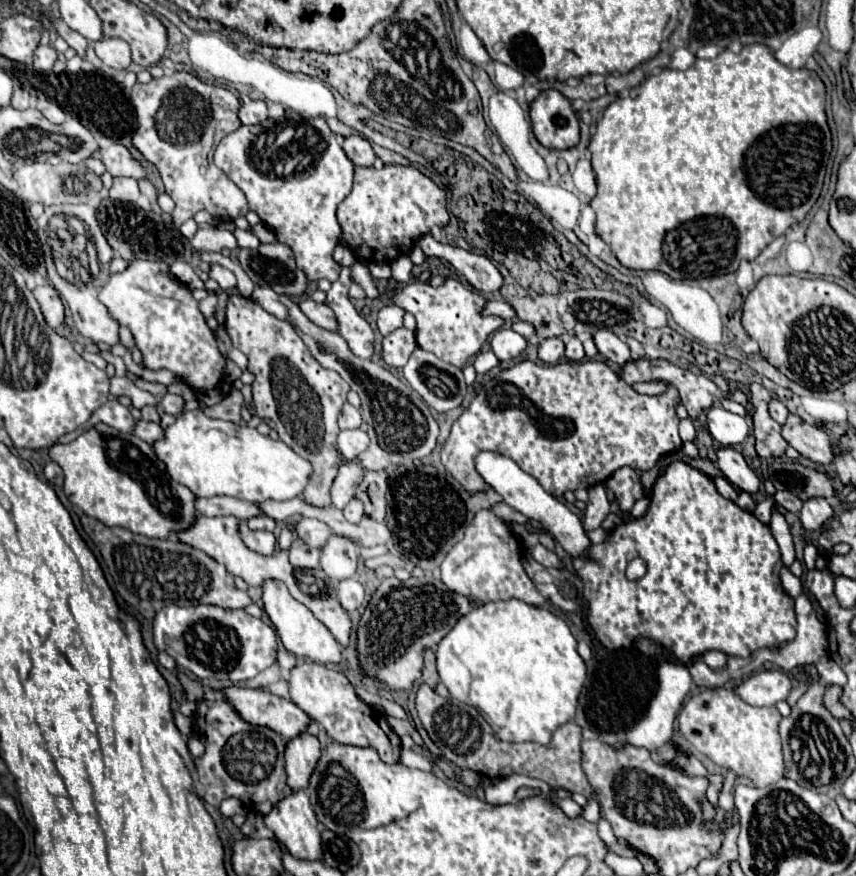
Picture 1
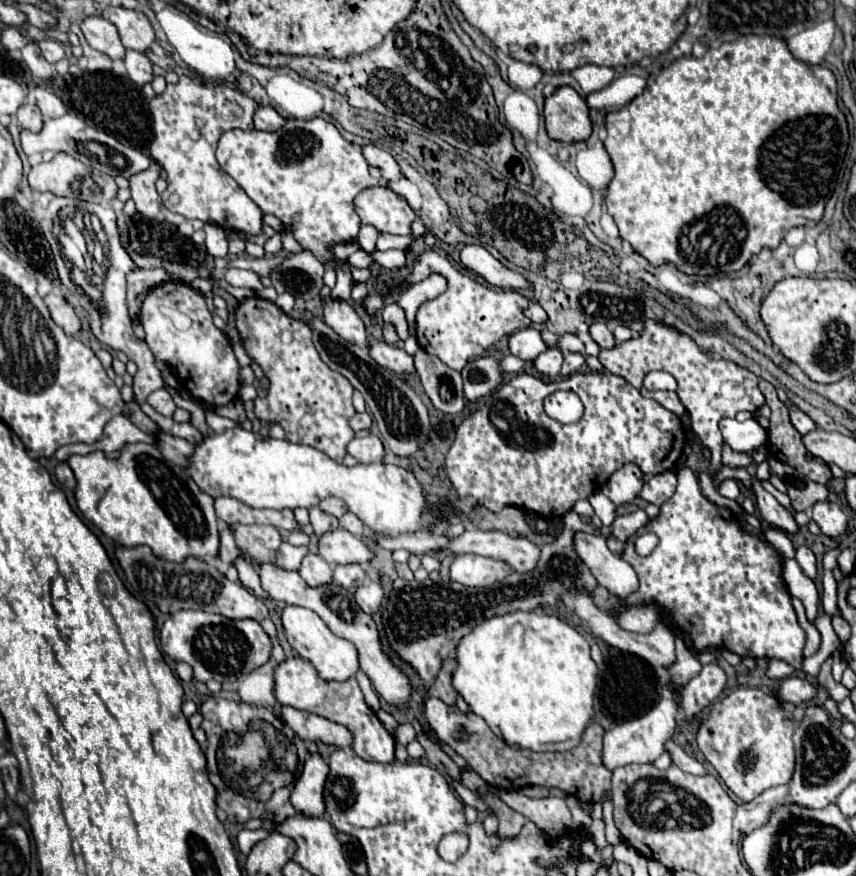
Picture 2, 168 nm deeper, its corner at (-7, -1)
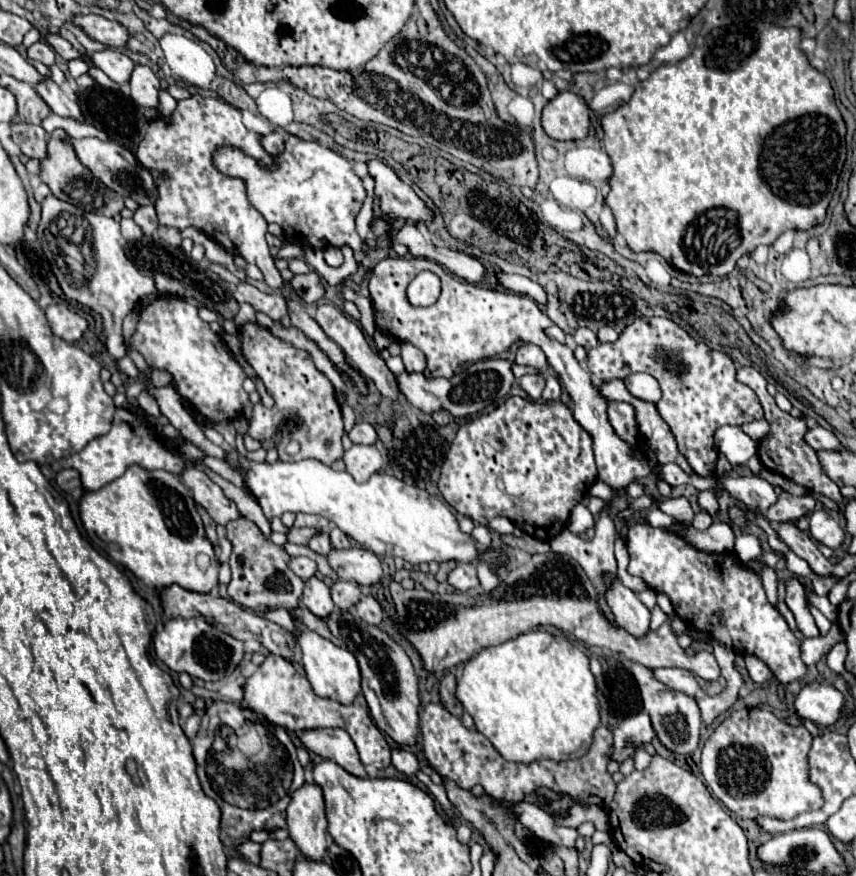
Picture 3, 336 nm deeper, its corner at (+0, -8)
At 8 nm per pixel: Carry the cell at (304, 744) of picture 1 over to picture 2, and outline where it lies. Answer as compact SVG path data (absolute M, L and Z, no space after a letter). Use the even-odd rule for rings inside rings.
M320 753L308 755L302 775L296 781L290 801L296 811L308 815L308 817L320 817L324 815L324 801L322 801L322 789L328 775L328 765L322 759Z

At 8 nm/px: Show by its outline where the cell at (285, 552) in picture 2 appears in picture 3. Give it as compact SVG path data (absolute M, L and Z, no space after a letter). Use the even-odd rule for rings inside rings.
M305 556L291 558L291 570L303 580L309 580L309 578L317 576L317 564L311 558L305 558Z

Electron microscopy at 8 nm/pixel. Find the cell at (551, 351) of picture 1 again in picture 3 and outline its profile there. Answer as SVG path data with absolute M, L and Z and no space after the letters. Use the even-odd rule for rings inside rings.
M521 376L519 378L519 386L533 398L533 400L541 400L541 392L545 386L545 376Z

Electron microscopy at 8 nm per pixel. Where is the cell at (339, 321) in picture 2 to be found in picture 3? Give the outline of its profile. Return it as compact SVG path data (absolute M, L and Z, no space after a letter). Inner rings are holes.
M319 304L317 310L315 310L315 320L317 320L317 324L325 330L325 334L327 334L329 338L333 338L333 340L343 348L343 352L347 354L347 358L349 358L367 378L371 378L371 380L375 382L377 390L379 390L385 398L397 400L397 398L401 396L401 392L397 390L397 376L385 366L385 360L379 358L379 356L371 350L371 346L367 344L367 340L365 340L361 328L359 328L351 318L347 318L347 316L345 316L337 306L333 306L333 304Z

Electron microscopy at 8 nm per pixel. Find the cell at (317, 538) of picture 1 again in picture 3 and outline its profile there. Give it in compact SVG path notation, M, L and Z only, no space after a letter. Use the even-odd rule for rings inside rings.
M353 546L349 550L331 550L327 560L339 574L339 580L357 582L359 586L373 586L383 576L379 558L365 548Z

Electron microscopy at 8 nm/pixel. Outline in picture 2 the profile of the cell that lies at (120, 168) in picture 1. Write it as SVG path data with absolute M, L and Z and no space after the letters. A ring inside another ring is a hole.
M152 161L148 169L128 177L130 193L132 193L132 199L136 203L136 209L146 217L156 217L160 207L162 207L160 195L156 193L158 177L160 177L160 167L156 161Z

